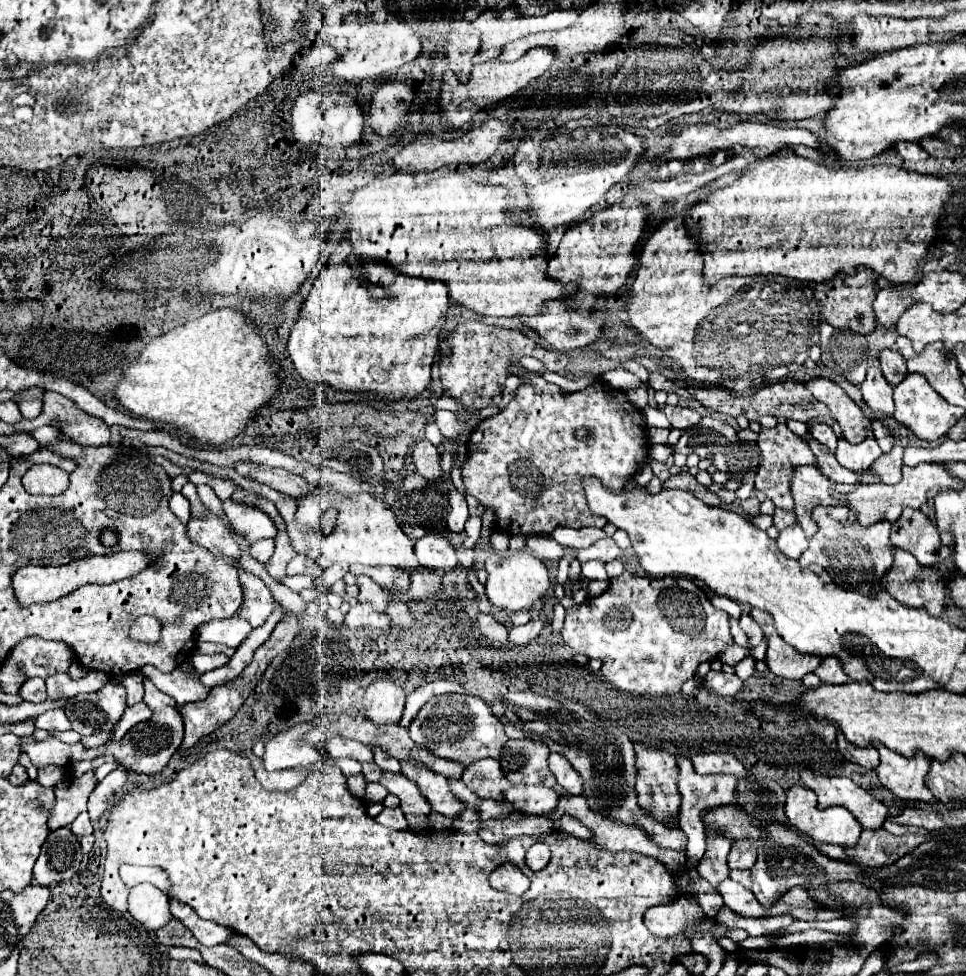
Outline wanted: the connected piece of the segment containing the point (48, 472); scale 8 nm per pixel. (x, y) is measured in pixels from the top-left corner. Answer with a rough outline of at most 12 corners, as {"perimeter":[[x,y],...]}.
{"perimeter":[[34,465],[22,477],[32,495],[58,495],[68,473],[54,465]]}

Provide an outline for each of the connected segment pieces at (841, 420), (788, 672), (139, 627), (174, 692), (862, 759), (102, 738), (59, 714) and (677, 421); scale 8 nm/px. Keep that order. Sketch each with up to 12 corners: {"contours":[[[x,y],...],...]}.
{"contours":[[[830,379],[806,389],[824,403],[848,443],[862,443],[872,421]],[[766,611],[754,621],[768,639],[766,665],[774,675],[802,679],[820,665],[818,655],[784,643]],[[138,617],[130,629],[136,641],[156,643],[160,621]],[[190,663],[186,671],[162,673],[144,665],[142,673],[178,707],[202,701],[210,689],[198,681]],[[848,745],[846,755],[866,769],[878,765],[876,747]],[[110,733],[82,737],[84,747],[98,747],[110,739]],[[50,709],[36,717],[38,729],[68,731],[64,709]],[[665,404],[672,428],[696,426],[701,416],[690,408]]]}

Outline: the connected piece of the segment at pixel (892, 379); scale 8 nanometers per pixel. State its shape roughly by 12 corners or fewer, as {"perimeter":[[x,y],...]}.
{"perimeter":[[880,351],[880,369],[890,385],[908,375],[898,351]]}

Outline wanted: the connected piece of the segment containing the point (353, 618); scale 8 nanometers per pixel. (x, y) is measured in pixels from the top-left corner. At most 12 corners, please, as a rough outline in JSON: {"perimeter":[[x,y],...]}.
{"perimeter":[[368,601],[356,603],[346,623],[386,627],[388,617],[372,609]]}

